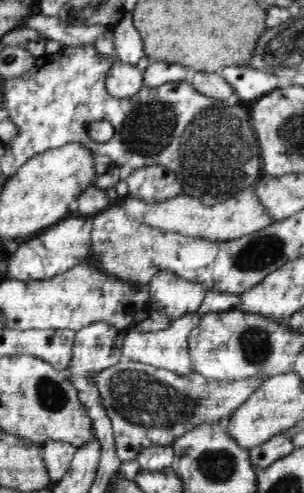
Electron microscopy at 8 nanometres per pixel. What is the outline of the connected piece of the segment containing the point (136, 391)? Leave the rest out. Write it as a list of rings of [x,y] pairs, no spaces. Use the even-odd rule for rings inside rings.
[[[123,358],[92,379],[112,422],[116,453],[121,462],[133,461],[144,448],[171,446],[186,431],[202,423],[226,421],[267,379],[211,380],[198,372],[180,375],[168,369]]]

